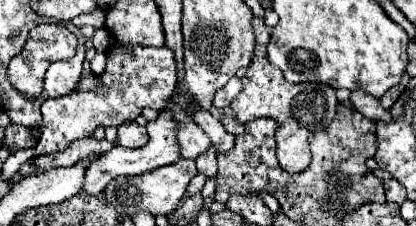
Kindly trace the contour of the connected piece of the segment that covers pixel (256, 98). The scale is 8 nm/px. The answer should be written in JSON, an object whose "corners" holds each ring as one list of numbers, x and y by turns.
{"corners":[[253,17,253,31,255,31,255,55,251,59,251,65,249,65,245,77,241,79,243,91,231,103,231,115,235,119,239,119,241,123,249,123,259,117,273,117,279,123,279,129,275,133,279,165,287,173,301,173,311,163,311,151,309,151,307,137,317,129,325,129,335,117,335,107,337,107,335,89,329,85,323,85,323,83,289,83,289,81,285,81,283,73,275,65,271,65,267,59,265,47,269,43,271,35,269,35,269,29,267,29,263,17]]}

